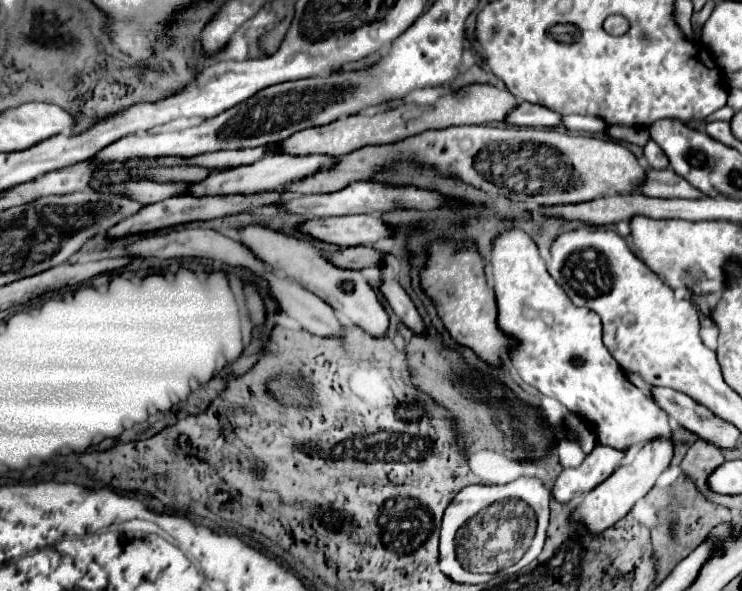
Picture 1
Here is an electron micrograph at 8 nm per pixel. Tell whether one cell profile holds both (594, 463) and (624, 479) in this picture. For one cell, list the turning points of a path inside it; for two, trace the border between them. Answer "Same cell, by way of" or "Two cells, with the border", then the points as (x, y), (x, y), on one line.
Two cells, with the border (577, 499), (599, 486), (601, 482), (607, 480), (618, 469)

